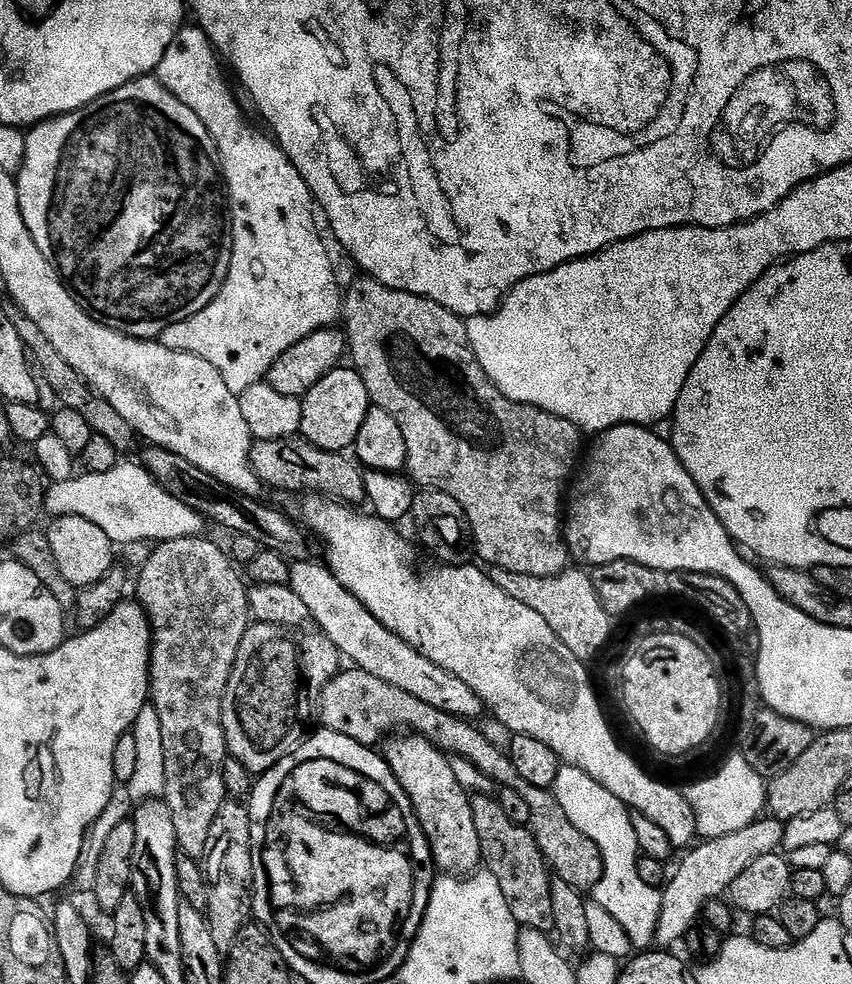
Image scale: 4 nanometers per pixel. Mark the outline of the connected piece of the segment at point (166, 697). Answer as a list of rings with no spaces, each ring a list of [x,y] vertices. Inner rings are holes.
[[[203,535],[187,536],[186,538],[174,538],[155,545],[156,548],[148,556],[144,569],[140,572],[140,581],[135,581],[135,599],[144,607],[144,612],[152,621],[152,657],[148,667],[148,683],[150,685],[150,702],[158,710],[158,718],[162,718],[162,750],[166,750],[166,786],[164,787],[163,801],[170,806],[170,815],[174,817],[174,834],[176,835],[177,849],[191,860],[200,862],[208,855],[208,849],[214,839],[212,827],[214,818],[218,816],[218,810],[224,804],[228,791],[226,782],[222,778],[224,761],[229,759],[228,743],[224,737],[222,726],[222,702],[224,691],[230,682],[232,667],[238,654],[238,646],[242,646],[242,638],[250,627],[250,609],[248,607],[248,588],[241,569],[234,563],[231,555],[224,552],[212,540],[204,540]]]

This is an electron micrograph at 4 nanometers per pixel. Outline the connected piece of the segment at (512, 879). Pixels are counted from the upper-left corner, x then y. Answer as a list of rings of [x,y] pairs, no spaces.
[[[476,794],[471,801],[474,830],[478,830],[478,842],[482,846],[480,859],[486,871],[498,878],[510,914],[514,914],[520,928],[551,933],[554,926],[554,905],[550,899],[553,877],[538,842],[525,825],[510,822],[495,795]]]

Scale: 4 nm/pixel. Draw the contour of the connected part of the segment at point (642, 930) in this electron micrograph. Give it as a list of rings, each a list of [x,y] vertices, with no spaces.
[[[567,766],[560,769],[554,785],[554,795],[558,806],[566,810],[566,818],[570,818],[570,822],[574,822],[574,826],[578,826],[578,830],[582,830],[586,838],[590,838],[590,842],[601,846],[629,844],[629,848],[603,849],[604,873],[600,881],[590,889],[590,896],[595,904],[602,906],[602,910],[606,910],[606,914],[614,918],[614,922],[618,922],[618,926],[622,926],[622,930],[626,930],[628,943],[633,949],[651,949],[656,939],[658,914],[662,910],[664,893],[654,886],[646,886],[646,882],[642,882],[642,877],[638,875],[641,853],[632,847],[638,842],[638,837],[634,835],[633,813],[628,805],[614,798],[614,794],[610,794],[606,786],[594,782],[590,774]]]

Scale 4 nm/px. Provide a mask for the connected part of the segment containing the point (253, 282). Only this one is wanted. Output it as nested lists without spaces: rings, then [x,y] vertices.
[[[186,24],[180,28],[174,42],[167,48],[162,62],[156,67],[154,73],[160,84],[166,86],[183,105],[189,106],[190,110],[193,110],[194,114],[202,119],[207,132],[214,138],[214,146],[218,146],[220,165],[224,171],[224,183],[228,189],[228,202],[232,218],[232,257],[230,258],[228,277],[222,286],[222,290],[218,290],[214,302],[210,302],[210,306],[206,306],[206,310],[198,310],[198,314],[194,314],[194,318],[186,318],[186,322],[178,322],[174,326],[170,326],[158,337],[158,340],[159,343],[164,344],[170,350],[194,354],[198,358],[202,358],[202,362],[210,362],[210,366],[214,366],[214,370],[218,370],[218,374],[222,374],[222,382],[226,382],[226,386],[230,386],[232,393],[240,397],[243,392],[250,390],[250,386],[261,383],[267,377],[270,366],[274,366],[274,362],[278,362],[278,358],[282,358],[282,354],[286,354],[286,350],[290,350],[290,346],[302,342],[302,338],[306,338],[310,334],[321,332],[324,328],[333,327],[341,319],[342,285],[335,276],[334,267],[330,264],[330,258],[327,257],[326,249],[322,244],[322,238],[318,238],[318,233],[314,228],[313,215],[311,213],[312,192],[306,186],[303,178],[298,174],[298,170],[290,162],[290,158],[280,149],[280,145],[276,143],[275,139],[267,133],[264,135],[254,129],[244,118],[242,108],[234,98],[222,74],[219,63],[221,64],[218,54],[203,28],[196,24],[193,24],[193,26]]]

